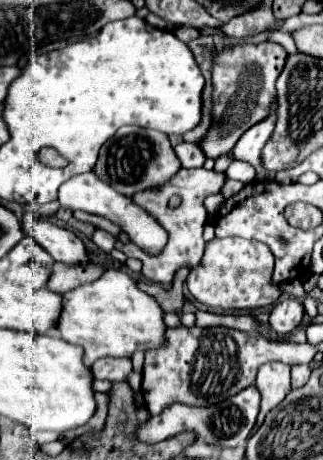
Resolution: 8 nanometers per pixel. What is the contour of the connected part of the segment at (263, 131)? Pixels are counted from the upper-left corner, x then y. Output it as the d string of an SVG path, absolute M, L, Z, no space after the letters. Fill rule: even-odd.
M276 103L272 105L270 117L256 123L254 127L250 127L250 131L246 131L246 135L242 135L240 141L236 143L236 147L232 149L232 159L250 163L256 169L256 179L260 179L260 181L272 181L276 175L262 167L262 147L266 145L272 129L274 129L274 121L276 121L274 111L276 111Z

